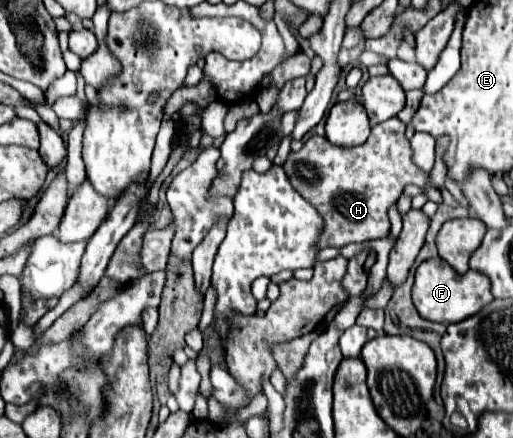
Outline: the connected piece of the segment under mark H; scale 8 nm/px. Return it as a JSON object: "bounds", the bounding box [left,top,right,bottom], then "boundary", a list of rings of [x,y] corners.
{"bounds":[283,118,431,248],"boundary":[[[399,118],[385,120],[383,124],[373,126],[371,136],[365,144],[353,146],[353,148],[341,148],[333,146],[323,136],[311,136],[301,152],[291,152],[289,160],[283,164],[293,188],[311,204],[315,204],[317,212],[321,212],[325,220],[323,228],[323,248],[327,246],[345,246],[351,242],[365,242],[375,238],[385,238],[391,230],[389,222],[389,208],[399,200],[403,188],[407,184],[415,184],[423,188],[425,184],[431,184],[429,176],[423,174],[413,162],[411,162],[411,146],[405,138],[405,124]]]}

